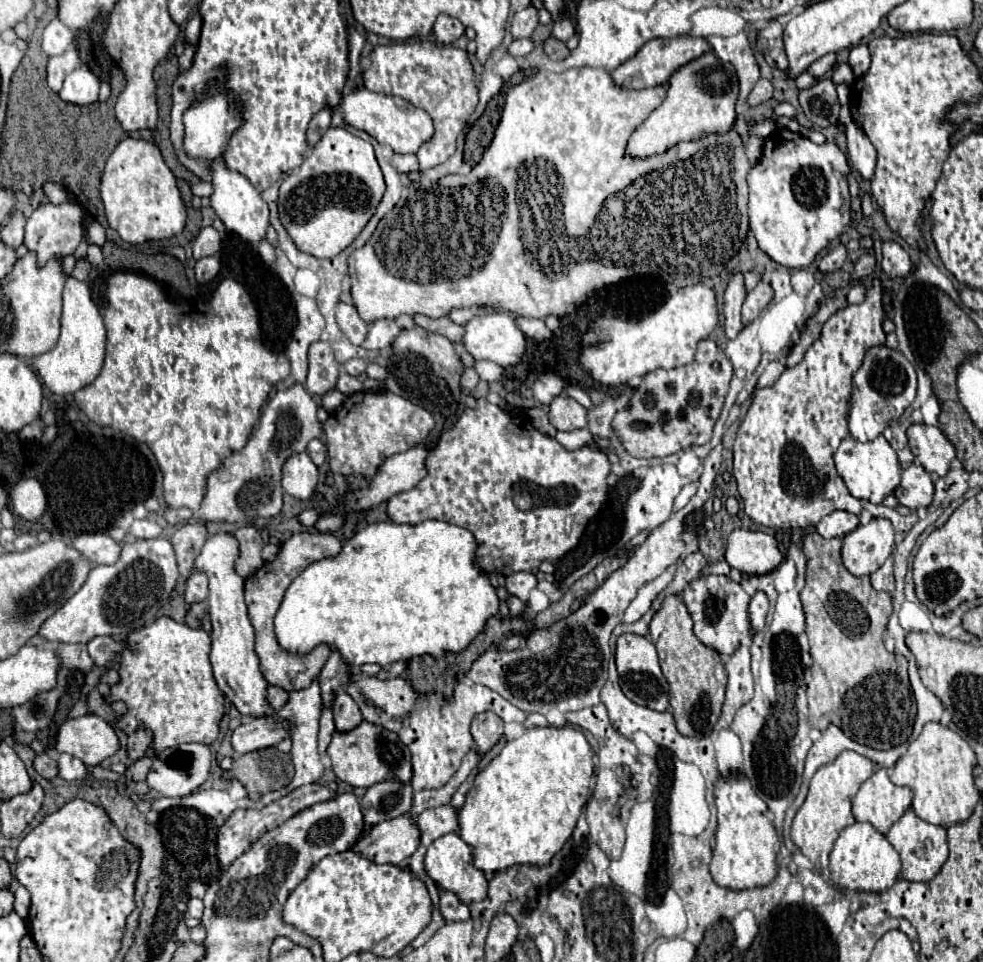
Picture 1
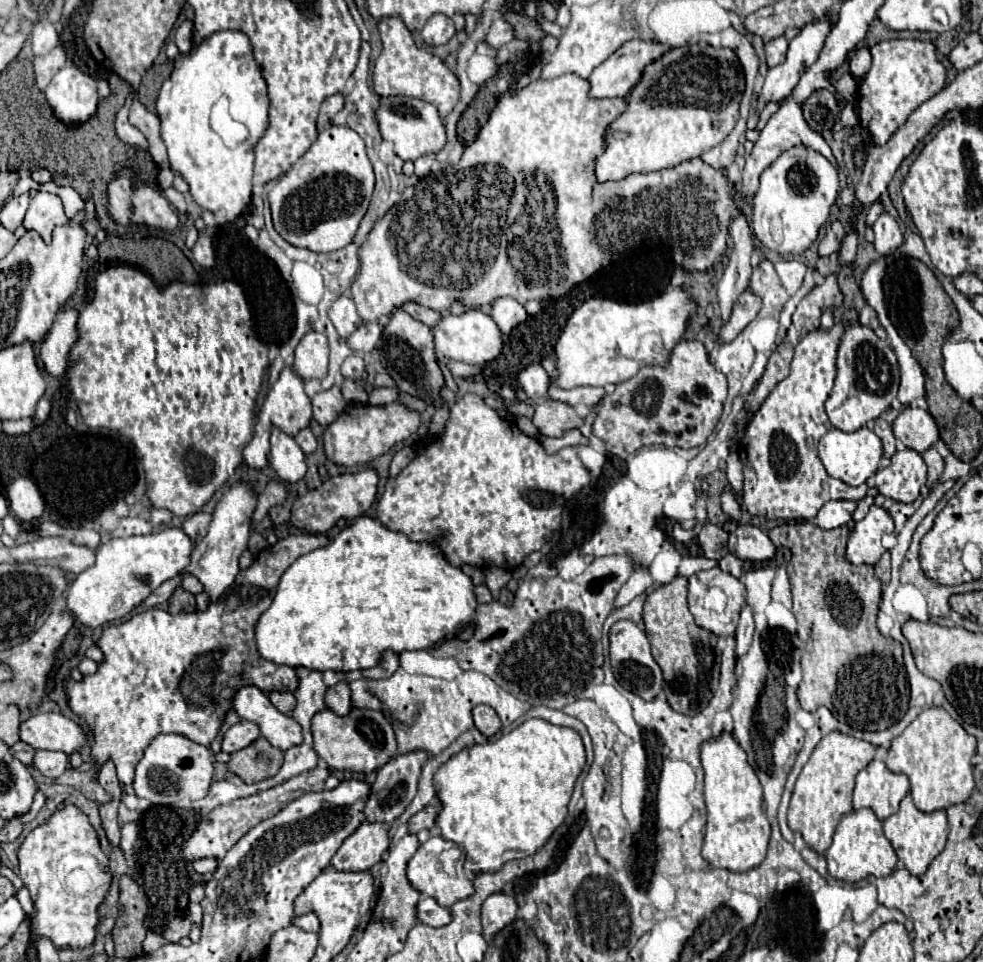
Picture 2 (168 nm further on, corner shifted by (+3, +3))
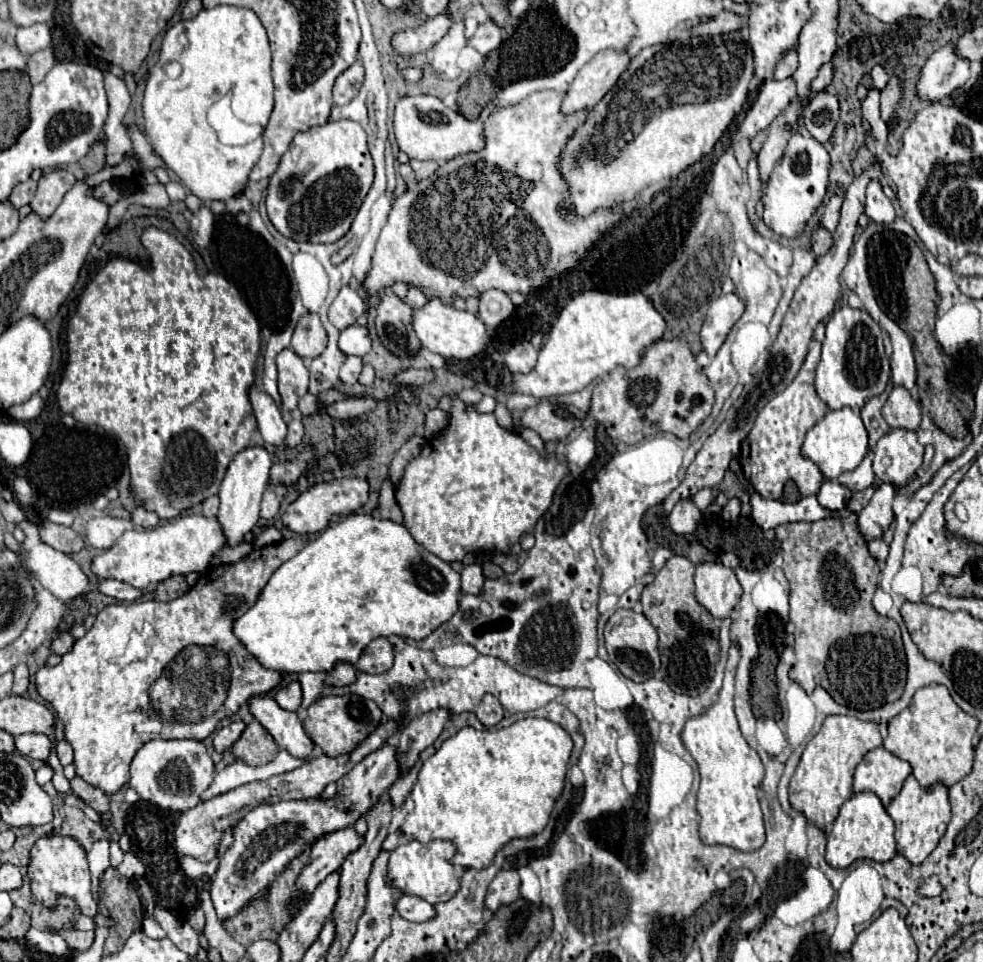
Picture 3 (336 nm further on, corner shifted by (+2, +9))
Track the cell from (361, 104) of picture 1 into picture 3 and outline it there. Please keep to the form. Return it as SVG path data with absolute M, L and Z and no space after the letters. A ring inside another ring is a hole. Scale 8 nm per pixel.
M403 96L395 106L393 126L399 150L415 160L435 160L443 164L457 156L479 152L485 146L483 118L467 120L463 114L449 110L435 96Z

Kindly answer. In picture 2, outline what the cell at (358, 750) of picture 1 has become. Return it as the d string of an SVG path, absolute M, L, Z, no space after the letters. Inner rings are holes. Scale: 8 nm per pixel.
M352 708L348 716L336 716L332 710L318 712L312 722L312 734L318 756L332 770L370 774L398 756L398 742L392 724L384 718L382 712L376 710Z

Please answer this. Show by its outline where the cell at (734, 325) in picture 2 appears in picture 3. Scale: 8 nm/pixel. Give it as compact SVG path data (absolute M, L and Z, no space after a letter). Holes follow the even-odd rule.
M735 294L719 296L709 304L705 322L699 332L701 346L709 358L713 358L717 354L717 350L725 342L731 326L739 320L743 310L745 310L745 304Z

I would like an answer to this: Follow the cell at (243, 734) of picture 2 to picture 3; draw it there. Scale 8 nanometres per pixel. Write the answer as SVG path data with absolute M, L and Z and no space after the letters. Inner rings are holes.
M231 722L229 726L221 728L221 730L215 732L215 736L213 736L213 748L215 748L217 752L229 750L229 748L233 746L233 742L241 736L243 728L245 728L243 722Z

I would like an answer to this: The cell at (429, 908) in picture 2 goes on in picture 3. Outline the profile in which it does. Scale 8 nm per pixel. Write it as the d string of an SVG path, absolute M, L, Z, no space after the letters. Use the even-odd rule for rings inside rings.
M403 894L395 902L395 910L399 912L401 918L411 920L411 922L423 922L435 916L435 910L431 904L427 904L425 900L419 900L419 896L407 896L407 894Z

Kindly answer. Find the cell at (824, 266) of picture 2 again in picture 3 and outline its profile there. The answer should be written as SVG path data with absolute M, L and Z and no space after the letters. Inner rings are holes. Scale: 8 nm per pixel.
M817 226L811 232L811 250L815 252L815 256L823 256L829 248L831 248L831 232L825 230L823 226Z

